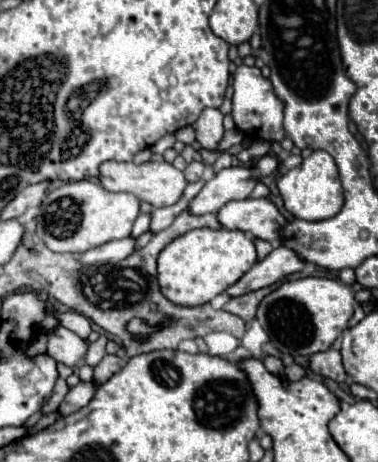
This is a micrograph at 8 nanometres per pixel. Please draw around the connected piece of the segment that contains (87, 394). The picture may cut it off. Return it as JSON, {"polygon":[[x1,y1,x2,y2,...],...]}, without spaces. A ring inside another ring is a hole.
{"polygon":[[78,383,76,387,72,387,68,391,68,395,64,397,64,401,58,407,58,417,66,417,72,415,74,411,82,409,94,395,94,385,92,383]]}

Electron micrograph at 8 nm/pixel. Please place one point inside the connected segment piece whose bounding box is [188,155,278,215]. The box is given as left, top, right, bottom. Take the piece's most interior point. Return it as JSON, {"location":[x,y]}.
{"location":[233,183]}

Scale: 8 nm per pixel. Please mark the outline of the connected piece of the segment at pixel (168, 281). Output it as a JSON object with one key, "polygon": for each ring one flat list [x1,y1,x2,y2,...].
{"polygon":[[194,229,174,239,158,257,162,293,178,305,204,305,234,285,256,263,256,247,244,231]]}

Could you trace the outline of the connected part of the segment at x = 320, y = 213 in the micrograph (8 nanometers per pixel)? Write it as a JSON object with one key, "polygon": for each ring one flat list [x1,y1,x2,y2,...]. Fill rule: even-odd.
{"polygon":[[314,151,302,161,302,165,290,169,278,179,278,191,284,199,284,207,298,219,304,221,322,221,334,217,344,203,342,185,334,159,326,151]]}

